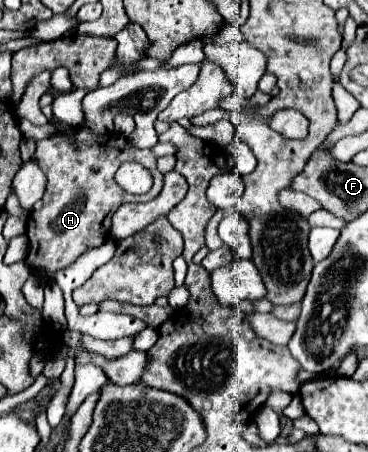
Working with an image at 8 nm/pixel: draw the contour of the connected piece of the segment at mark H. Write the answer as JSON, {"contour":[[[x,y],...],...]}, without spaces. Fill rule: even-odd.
{"contour":[[[80,126],[72,136],[56,134],[46,140],[38,140],[34,160],[46,174],[48,182],[42,196],[44,206],[38,212],[32,212],[28,220],[28,238],[32,246],[28,262],[46,280],[50,280],[56,270],[70,266],[92,246],[102,246],[106,242],[108,228],[104,232],[104,220],[108,220],[118,210],[118,206],[128,202],[154,200],[164,186],[164,174],[156,170],[156,156],[152,150],[140,150],[116,132],[94,134],[90,128]],[[128,160],[138,162],[152,172],[154,186],[148,194],[134,196],[116,184],[114,174]]]}

